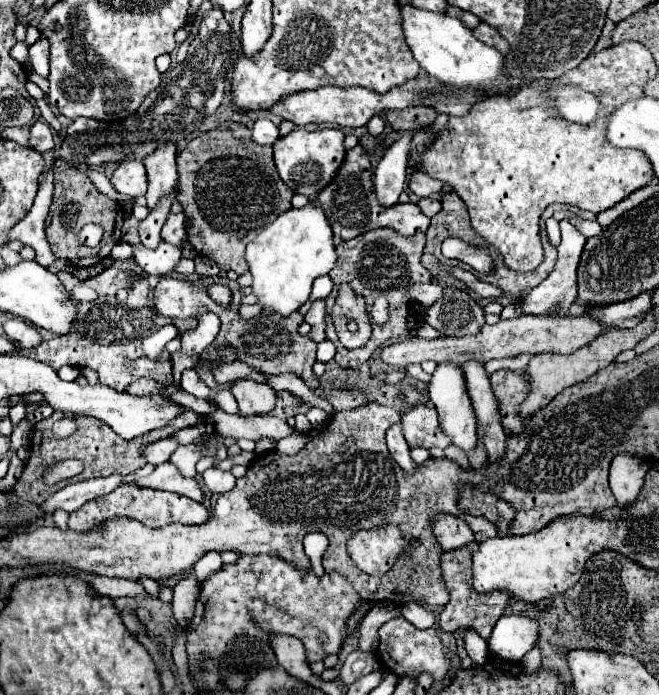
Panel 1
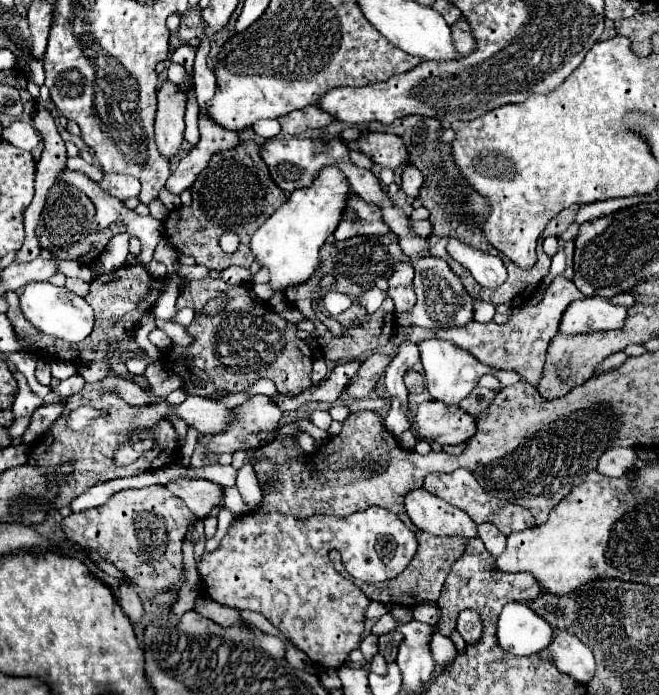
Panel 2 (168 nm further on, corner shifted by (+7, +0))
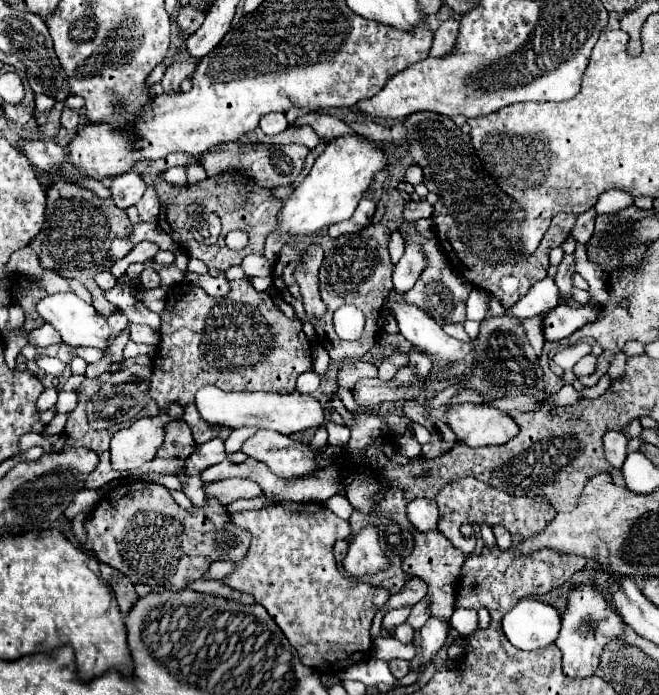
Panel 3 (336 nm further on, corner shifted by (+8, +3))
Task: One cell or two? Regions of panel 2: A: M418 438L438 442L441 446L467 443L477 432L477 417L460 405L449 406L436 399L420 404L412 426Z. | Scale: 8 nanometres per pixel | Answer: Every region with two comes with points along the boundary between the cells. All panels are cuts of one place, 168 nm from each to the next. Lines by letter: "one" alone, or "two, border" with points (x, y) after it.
A: one

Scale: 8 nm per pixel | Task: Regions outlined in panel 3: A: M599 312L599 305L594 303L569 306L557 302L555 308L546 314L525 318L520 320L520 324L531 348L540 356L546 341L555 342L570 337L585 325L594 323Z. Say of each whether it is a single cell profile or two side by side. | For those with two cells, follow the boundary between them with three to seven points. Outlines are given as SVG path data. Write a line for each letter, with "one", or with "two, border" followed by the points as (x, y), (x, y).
A: two, border (546, 314), (542, 322), (543, 336), (546, 340)

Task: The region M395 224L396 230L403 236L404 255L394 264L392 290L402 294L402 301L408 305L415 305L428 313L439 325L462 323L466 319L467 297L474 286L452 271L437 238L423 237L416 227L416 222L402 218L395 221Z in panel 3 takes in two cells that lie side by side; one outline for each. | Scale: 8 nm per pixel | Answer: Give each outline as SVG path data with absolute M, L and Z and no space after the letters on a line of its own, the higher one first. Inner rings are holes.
M402 218L402 220L395 221L395 224L397 226L396 230L403 236L404 242L409 241L420 245L426 259L425 269L421 272L413 289L402 294L402 301L405 301L408 305L419 307L422 311L428 313L439 325L462 323L466 319L465 305L467 297L469 297L474 286L452 271L450 264L448 264L446 253L443 252L443 248L437 238L426 239L423 237L423 234L416 227L416 222Z
M409 241L404 242L404 255L394 264L392 290L404 294L413 289L425 266L426 259L420 245Z

